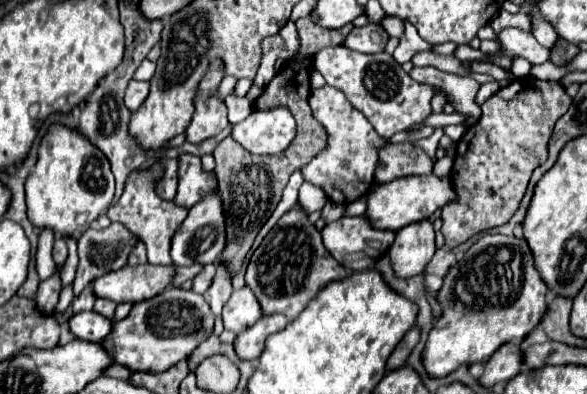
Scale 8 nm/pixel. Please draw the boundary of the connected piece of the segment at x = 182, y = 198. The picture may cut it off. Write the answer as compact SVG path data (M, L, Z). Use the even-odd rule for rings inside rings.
M181 154L177 174L179 174L179 190L173 202L187 210L207 194L213 194L217 188L215 172L205 172L201 168L199 156Z

